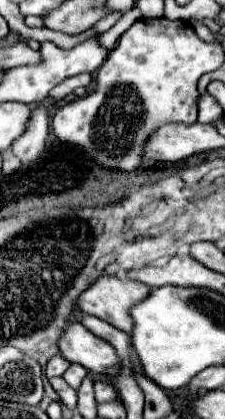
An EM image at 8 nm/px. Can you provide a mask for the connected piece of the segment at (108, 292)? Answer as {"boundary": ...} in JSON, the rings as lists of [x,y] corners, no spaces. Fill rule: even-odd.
{"boundary":[[[101,276],[89,290],[85,290],[77,306],[93,316],[99,316],[101,320],[107,320],[115,328],[131,334],[133,320],[131,320],[131,308],[149,296],[151,286],[139,284],[133,280],[119,280],[115,276]]]}

